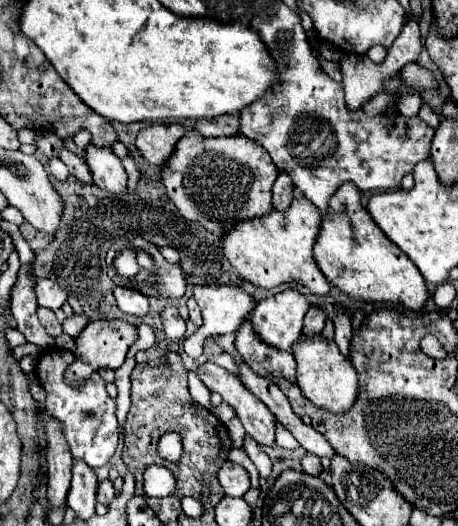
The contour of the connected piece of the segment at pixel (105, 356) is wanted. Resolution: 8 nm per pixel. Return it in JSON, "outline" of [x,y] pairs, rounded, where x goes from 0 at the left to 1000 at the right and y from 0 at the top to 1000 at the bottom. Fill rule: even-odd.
{"outline":[[[210,608],[192,612],[192,620],[166,639],[166,665],[162,665],[162,688],[148,696],[148,722],[175,726],[175,719],[192,719],[201,707],[218,700],[253,703],[266,696],[275,669],[284,654],[297,650],[297,624],[279,616],[275,608]]]}

